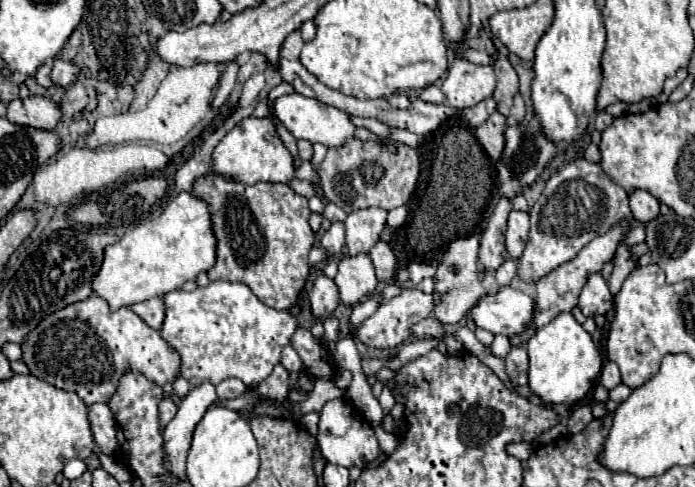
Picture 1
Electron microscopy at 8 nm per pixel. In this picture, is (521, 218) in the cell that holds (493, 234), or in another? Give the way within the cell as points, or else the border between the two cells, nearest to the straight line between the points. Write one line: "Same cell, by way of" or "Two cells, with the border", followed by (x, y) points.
Two cells, with the border (510, 259), (509, 253), (507, 252), (507, 247), (505, 246), (505, 232), (507, 229), (508, 217), (512, 209)

